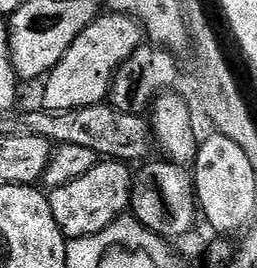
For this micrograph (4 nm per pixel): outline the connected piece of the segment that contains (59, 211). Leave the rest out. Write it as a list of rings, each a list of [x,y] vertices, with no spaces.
[[[120,160],[98,161],[87,176],[79,176],[62,186],[52,187],[47,197],[51,204],[51,216],[65,233],[66,239],[86,238],[106,230],[130,209],[134,175],[130,167]]]

